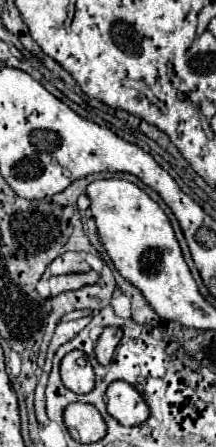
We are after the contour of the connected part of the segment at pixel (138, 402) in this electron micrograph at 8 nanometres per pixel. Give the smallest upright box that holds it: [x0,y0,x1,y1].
[106,381,150,427]

